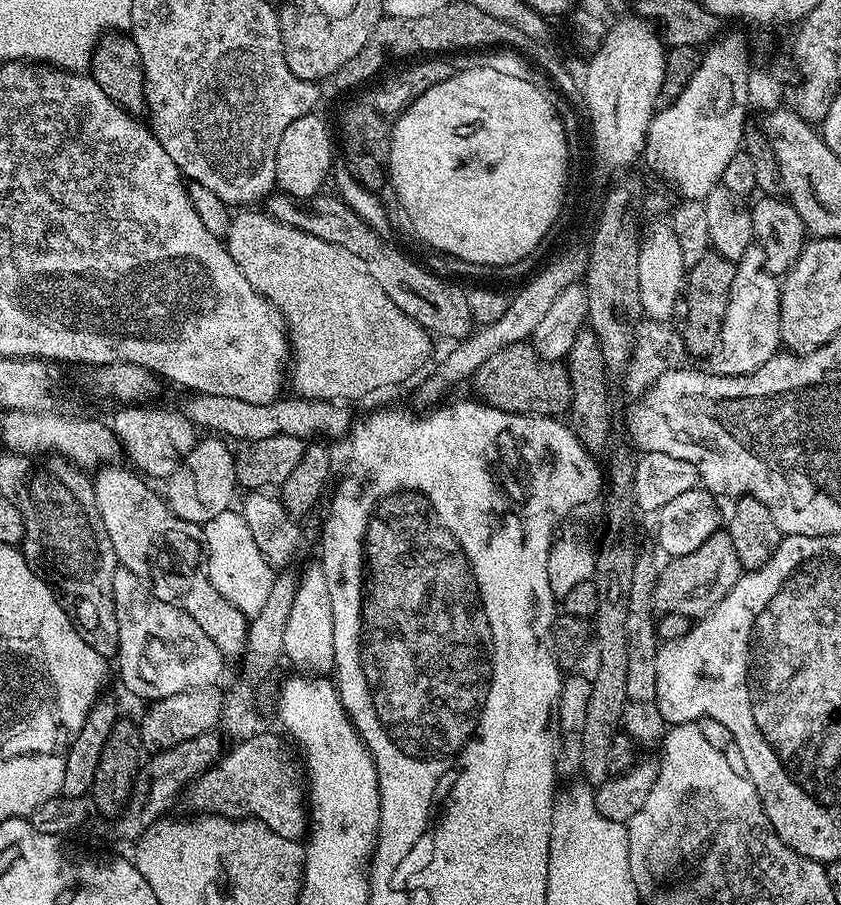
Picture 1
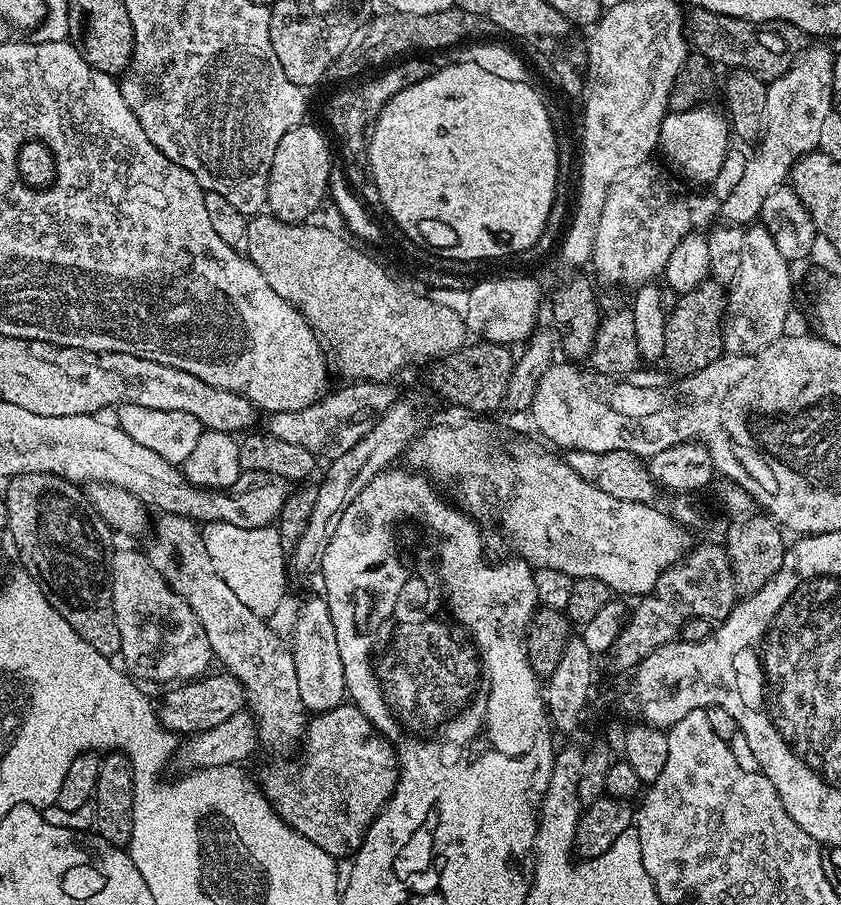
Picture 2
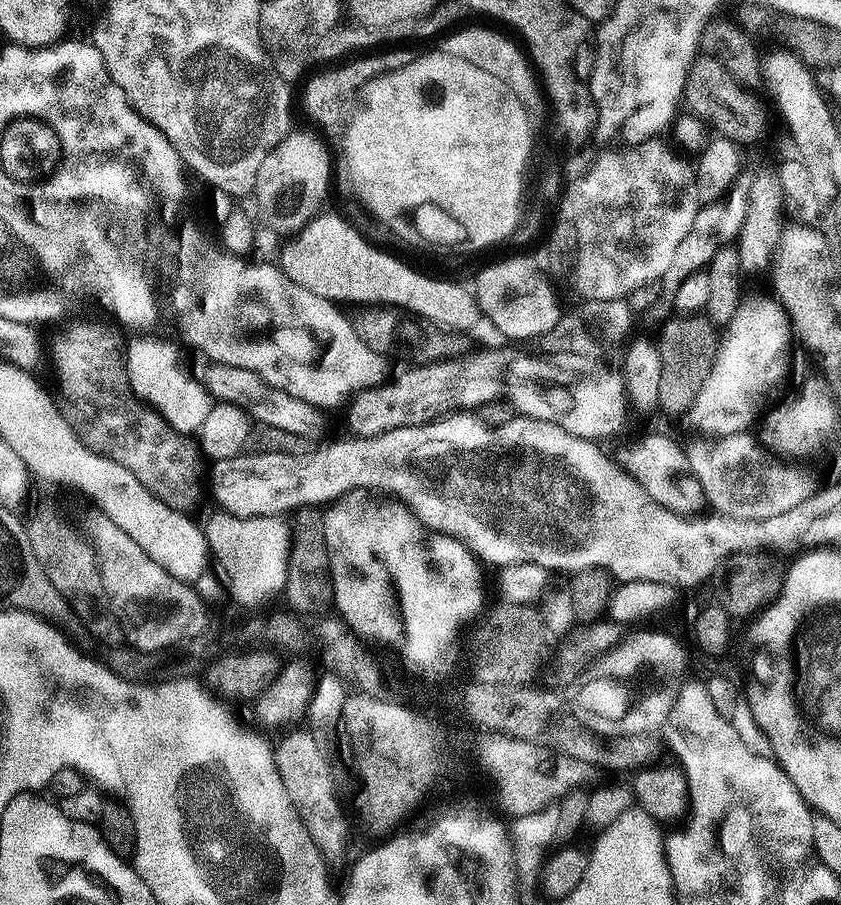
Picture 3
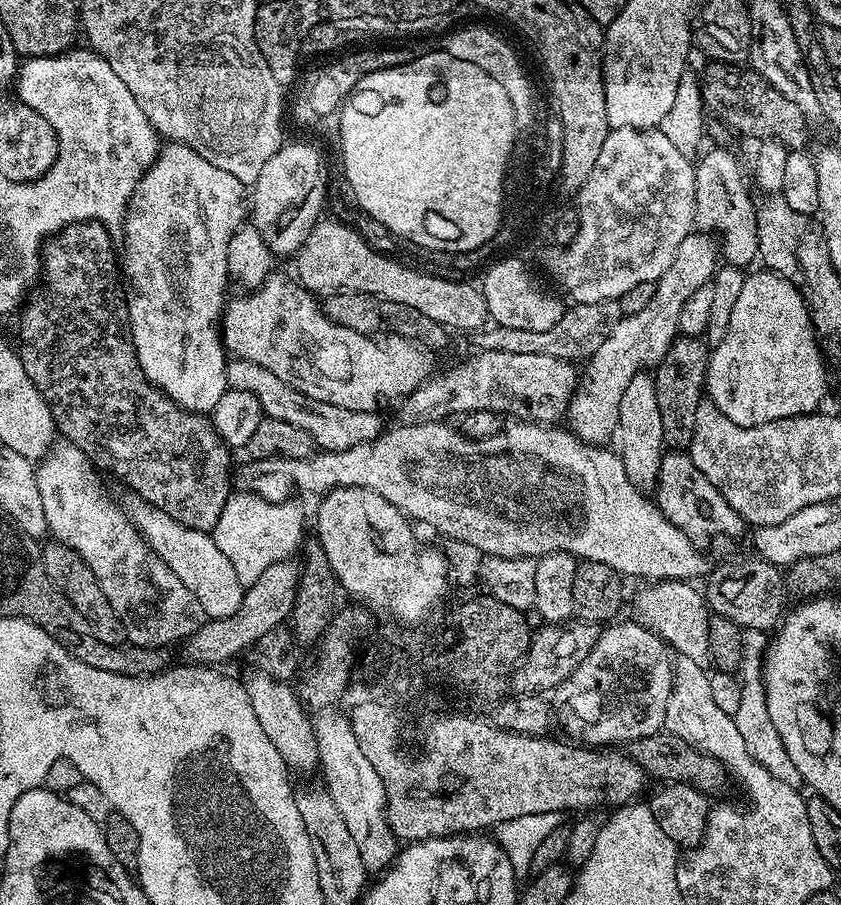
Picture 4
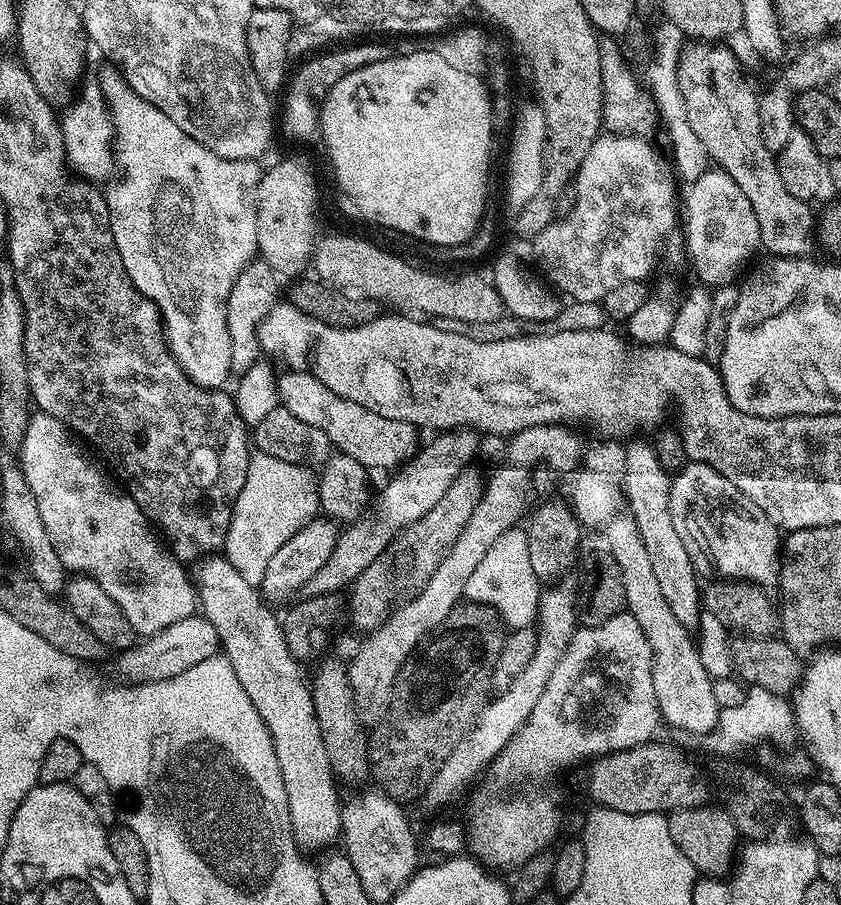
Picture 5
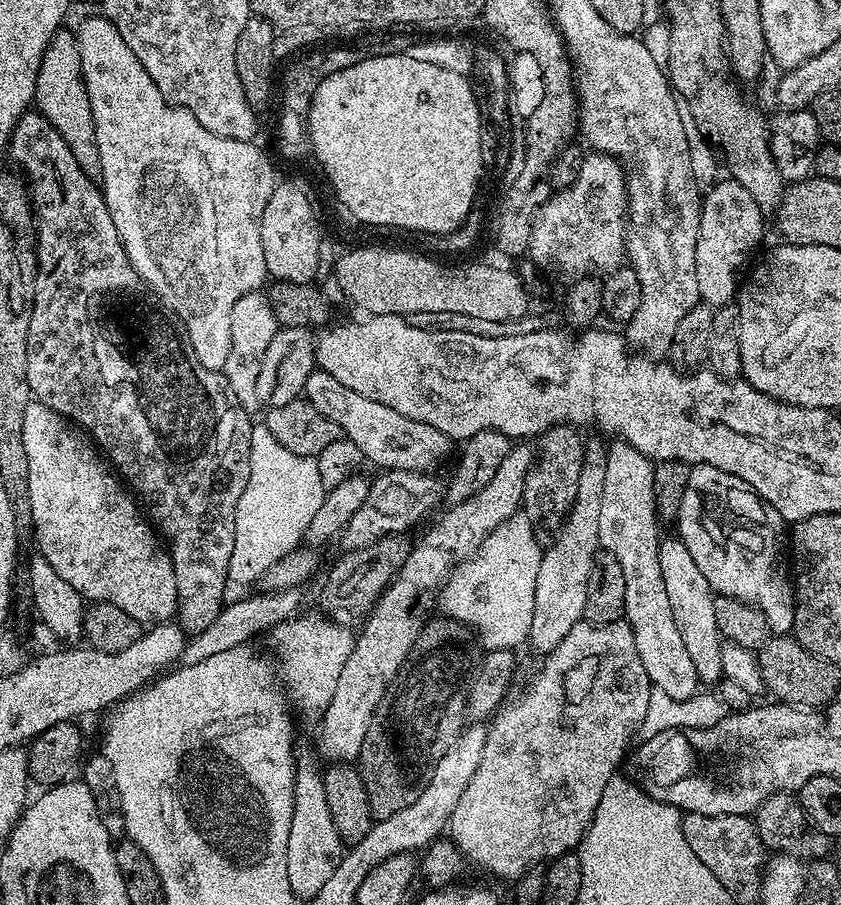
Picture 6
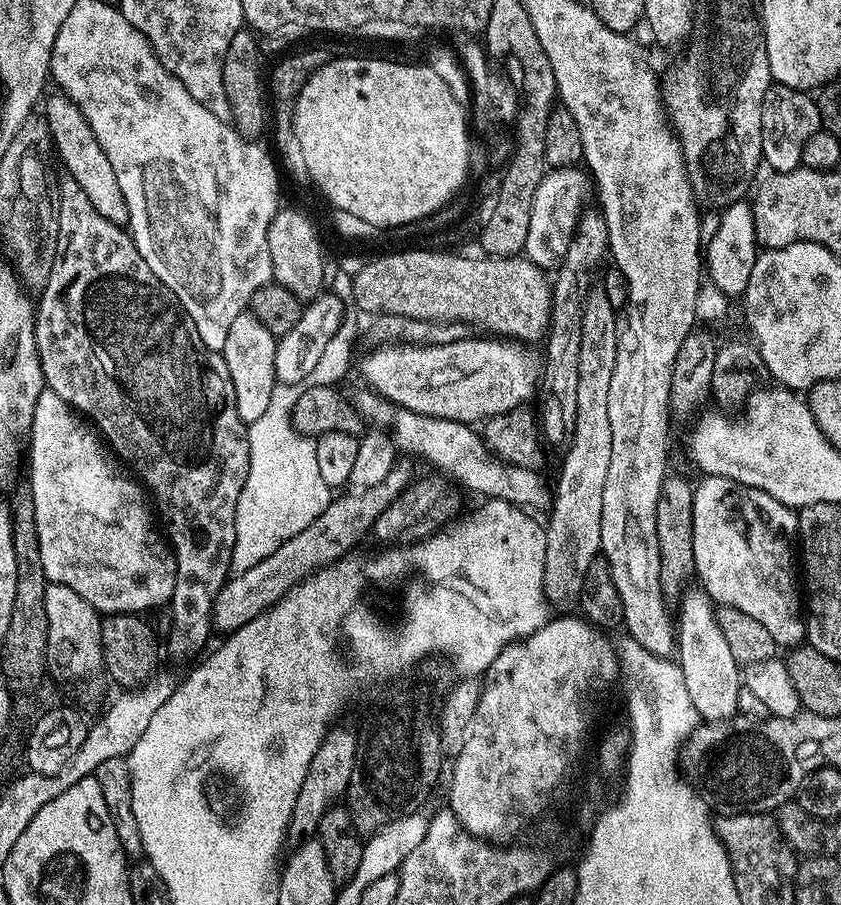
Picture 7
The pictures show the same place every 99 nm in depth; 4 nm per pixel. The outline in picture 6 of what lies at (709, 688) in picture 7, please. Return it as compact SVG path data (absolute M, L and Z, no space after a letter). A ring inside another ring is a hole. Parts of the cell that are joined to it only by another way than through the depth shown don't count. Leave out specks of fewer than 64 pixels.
M679 538L661 539L658 550L658 566L662 566L662 582L666 585L666 595L670 598L670 610L674 610L674 623L682 634L682 642L690 653L690 662L694 662L697 681L715 685L723 677L722 637L718 622L714 622L714 602L716 596L710 582L702 570L698 570L690 550Z

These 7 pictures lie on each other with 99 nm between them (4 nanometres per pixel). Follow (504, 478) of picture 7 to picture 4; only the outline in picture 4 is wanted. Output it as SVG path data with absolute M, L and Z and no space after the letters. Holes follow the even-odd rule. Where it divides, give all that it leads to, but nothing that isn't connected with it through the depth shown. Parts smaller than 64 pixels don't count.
M239 358L227 361L226 373L228 388L246 390L258 398L261 413L267 418L278 418L282 422L290 422L290 426L298 426L306 430L310 438L314 438L317 449L325 452L341 452L350 446L358 446L362 442L376 440L382 435L379 415L376 412L355 412L342 406L334 406L330 402L318 402L296 388L290 387L276 374L270 374L258 362L250 362Z

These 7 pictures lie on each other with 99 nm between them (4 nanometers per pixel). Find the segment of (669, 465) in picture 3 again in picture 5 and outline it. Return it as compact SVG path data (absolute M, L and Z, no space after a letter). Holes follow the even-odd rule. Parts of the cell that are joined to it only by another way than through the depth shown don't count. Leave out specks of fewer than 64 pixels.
M695 462L679 469L670 486L670 518L697 573L713 572L713 577L725 580L749 580L765 590L779 585L781 529L718 470Z

